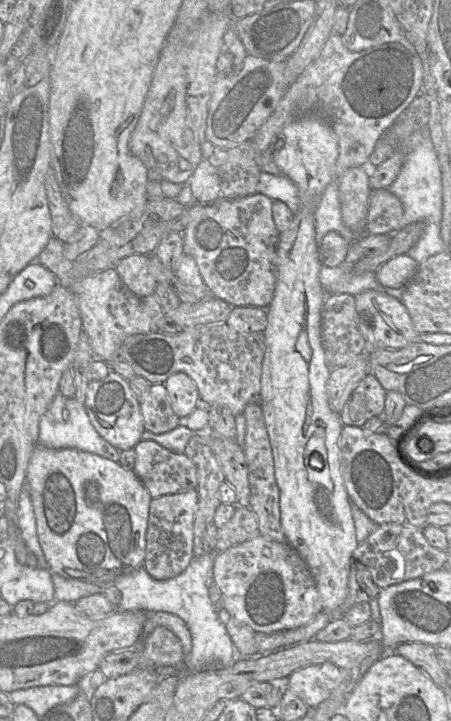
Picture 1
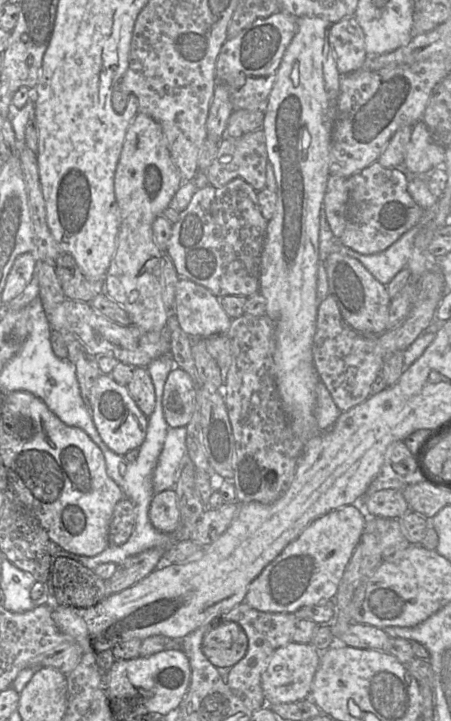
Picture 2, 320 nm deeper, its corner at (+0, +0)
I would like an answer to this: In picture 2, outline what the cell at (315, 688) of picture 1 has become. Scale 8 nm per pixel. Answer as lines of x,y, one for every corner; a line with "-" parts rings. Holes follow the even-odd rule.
291,641
278,648
262,675
261,684
266,704
291,703
304,700
310,696
315,673
320,664
322,652
311,643

